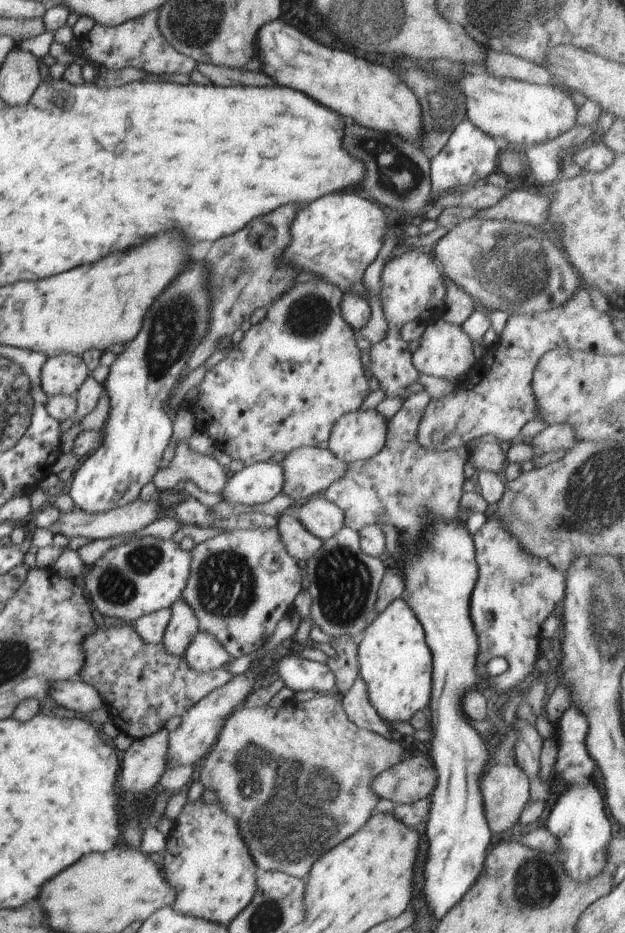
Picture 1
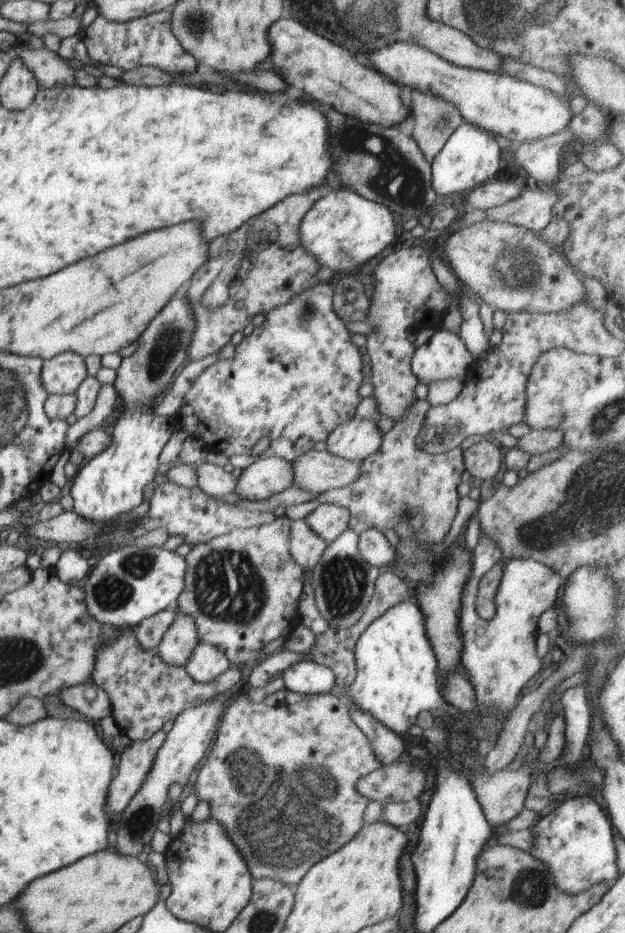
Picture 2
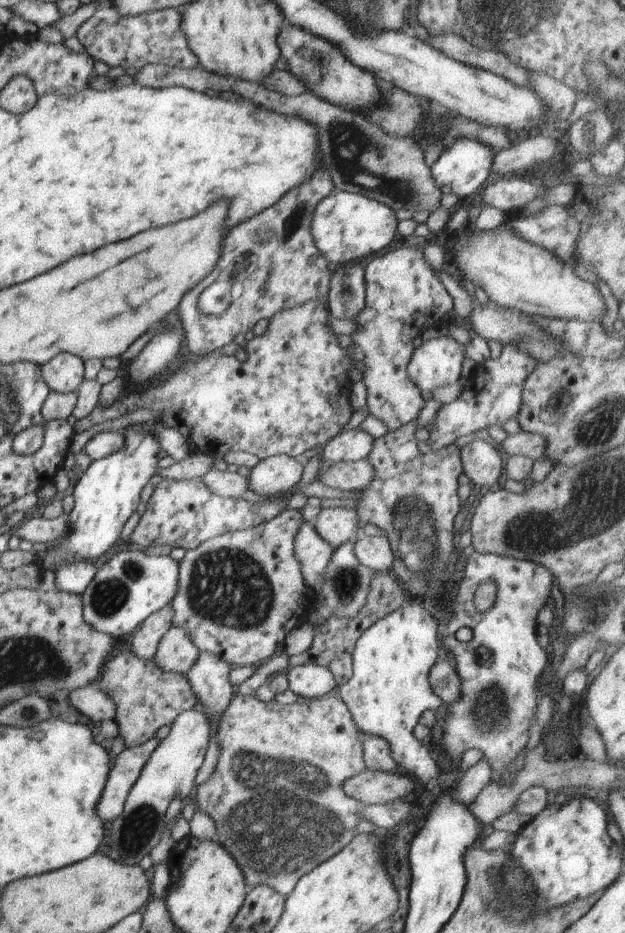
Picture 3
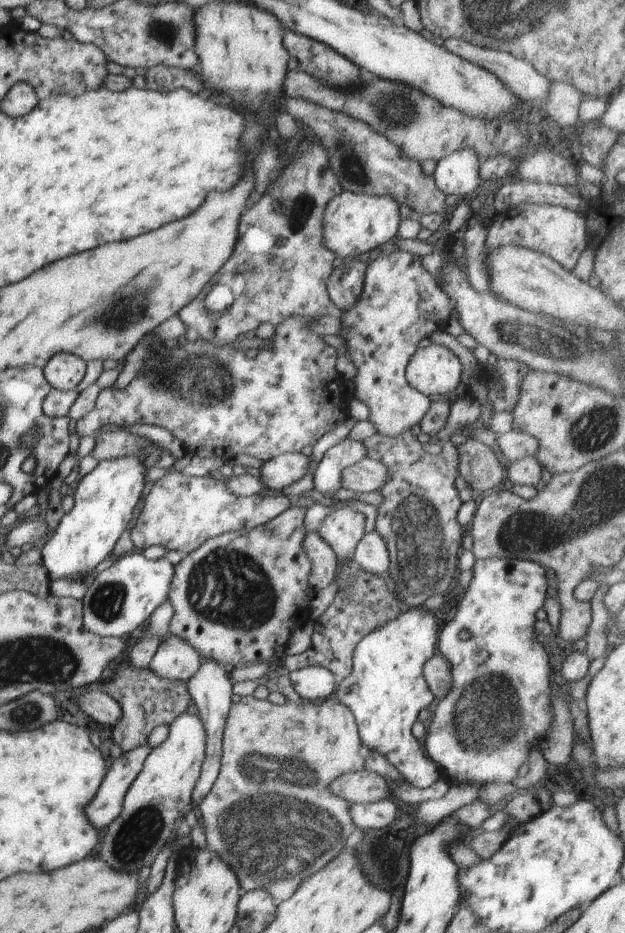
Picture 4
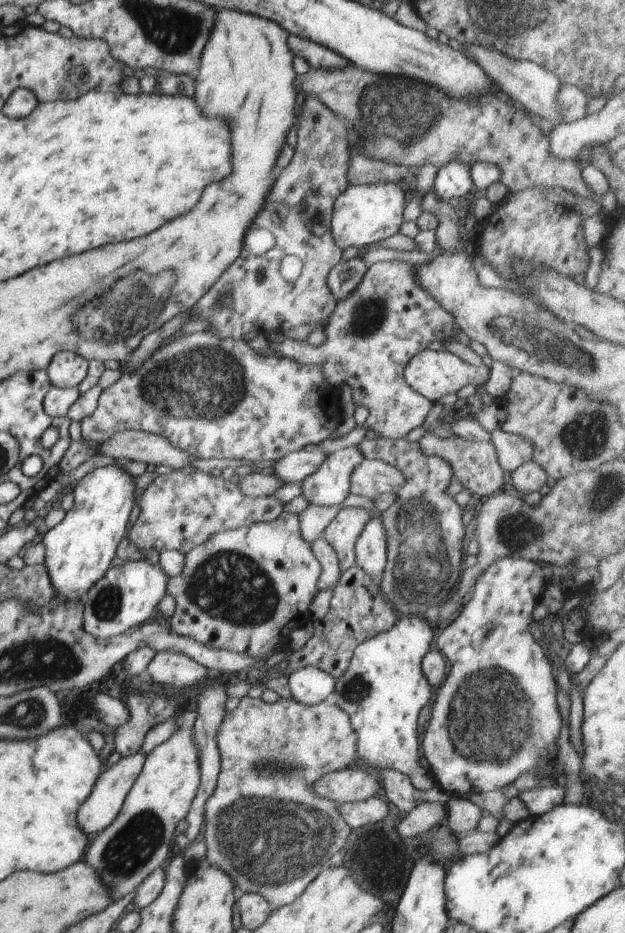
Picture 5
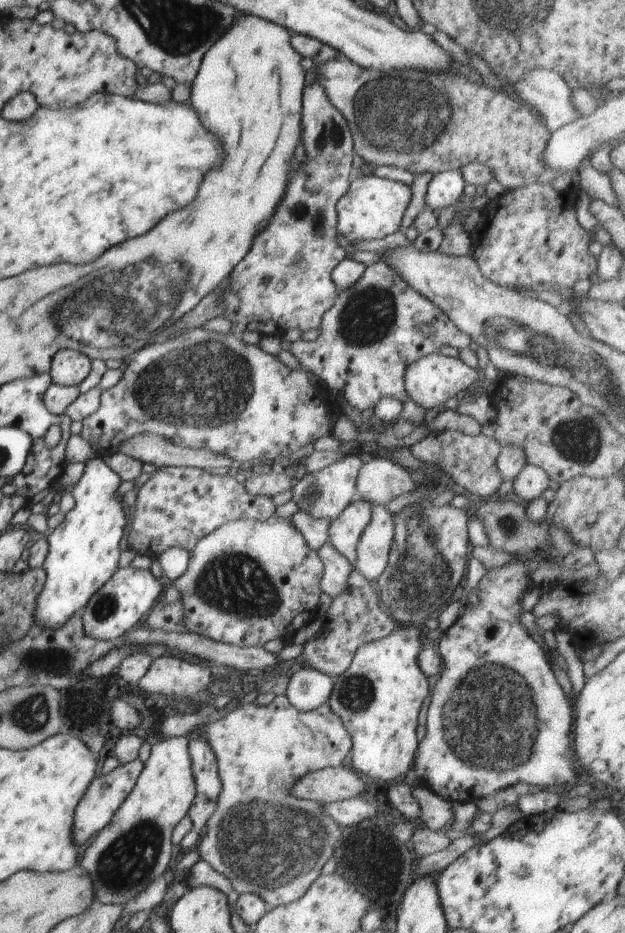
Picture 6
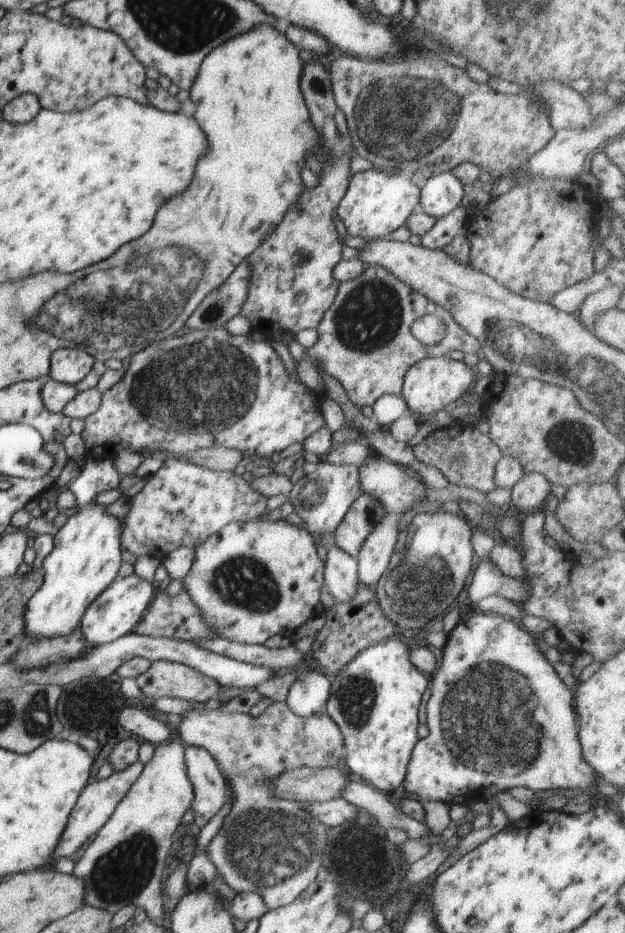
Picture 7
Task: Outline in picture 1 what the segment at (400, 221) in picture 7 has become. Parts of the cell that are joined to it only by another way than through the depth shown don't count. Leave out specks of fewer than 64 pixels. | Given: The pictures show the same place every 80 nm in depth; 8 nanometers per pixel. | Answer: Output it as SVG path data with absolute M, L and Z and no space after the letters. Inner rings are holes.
M332 192L306 204L292 220L292 244L283 251L282 262L294 264L300 273L316 274L323 281L336 284L343 292L352 292L368 301L362 277L376 261L389 226L384 211L356 192Z

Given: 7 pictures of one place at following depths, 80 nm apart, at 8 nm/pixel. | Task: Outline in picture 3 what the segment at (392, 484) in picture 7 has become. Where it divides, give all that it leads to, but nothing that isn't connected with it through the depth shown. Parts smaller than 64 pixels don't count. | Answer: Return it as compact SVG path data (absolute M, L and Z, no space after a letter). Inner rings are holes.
M321 458L317 480L340 490L362 490L374 476L374 467L367 459L329 463Z

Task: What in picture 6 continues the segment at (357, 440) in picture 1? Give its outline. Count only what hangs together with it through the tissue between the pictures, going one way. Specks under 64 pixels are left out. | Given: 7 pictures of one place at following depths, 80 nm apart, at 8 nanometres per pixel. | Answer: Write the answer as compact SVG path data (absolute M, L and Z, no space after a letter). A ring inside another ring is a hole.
M360 453L344 455L332 464L305 474L300 480L294 481L292 500L299 506L300 511L308 511L316 518L331 518L331 522L356 499L355 484L358 471L362 466Z

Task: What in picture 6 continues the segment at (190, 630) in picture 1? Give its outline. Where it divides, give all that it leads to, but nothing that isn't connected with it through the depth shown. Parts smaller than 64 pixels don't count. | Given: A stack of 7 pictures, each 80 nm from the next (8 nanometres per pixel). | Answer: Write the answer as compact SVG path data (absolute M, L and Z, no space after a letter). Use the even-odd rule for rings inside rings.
M162 655L154 657L147 673L139 680L139 688L148 694L167 694L170 696L182 696L183 699L191 699L194 694L206 690L213 680L211 670L200 663L193 663L181 659L180 655Z

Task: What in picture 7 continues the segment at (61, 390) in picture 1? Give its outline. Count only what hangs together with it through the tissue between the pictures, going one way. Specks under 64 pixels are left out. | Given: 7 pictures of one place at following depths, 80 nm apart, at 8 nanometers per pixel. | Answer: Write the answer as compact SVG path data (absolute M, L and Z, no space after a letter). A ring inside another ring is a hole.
M68 347L51 354L51 369L48 377L61 383L77 385L92 370L94 357L84 349Z

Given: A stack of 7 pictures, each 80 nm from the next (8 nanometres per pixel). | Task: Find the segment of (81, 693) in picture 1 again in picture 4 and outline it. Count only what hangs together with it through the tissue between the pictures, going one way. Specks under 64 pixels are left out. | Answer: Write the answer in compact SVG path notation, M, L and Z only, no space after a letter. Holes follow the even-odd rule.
M94 686L77 698L80 708L104 726L112 728L119 721L121 708L116 699L106 694L101 687Z

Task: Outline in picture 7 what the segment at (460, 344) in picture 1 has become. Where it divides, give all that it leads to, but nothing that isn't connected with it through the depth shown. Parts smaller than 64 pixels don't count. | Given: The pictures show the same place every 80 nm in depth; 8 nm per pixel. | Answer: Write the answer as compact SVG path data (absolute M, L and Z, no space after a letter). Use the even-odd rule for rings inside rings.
M448 355L429 357L413 364L408 369L403 382L402 396L409 410L424 420L432 417L440 409L444 410L450 402L468 394L474 378L474 372L464 361L456 361Z

